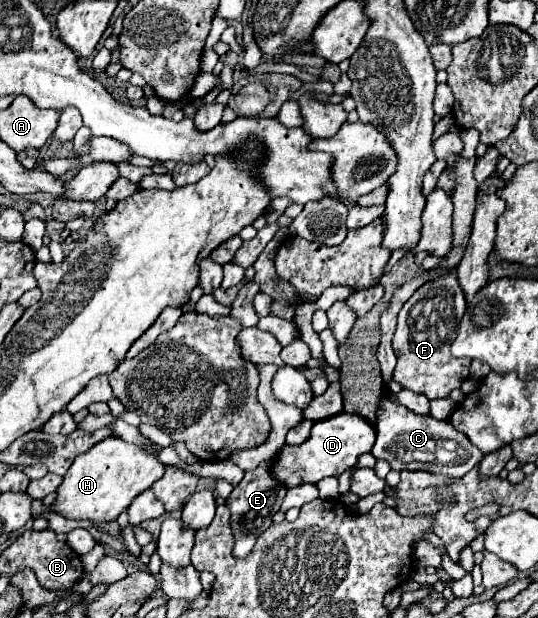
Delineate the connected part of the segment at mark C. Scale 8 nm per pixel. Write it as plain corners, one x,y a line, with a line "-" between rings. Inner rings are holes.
381,397
381,417
377,417
377,441
371,449
377,459
389,461
395,471
431,471
449,477
463,477
467,471
477,467
483,453
449,421
435,419
433,415
419,415
403,405
393,405

